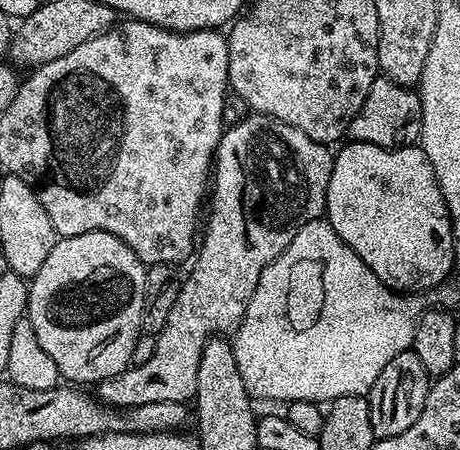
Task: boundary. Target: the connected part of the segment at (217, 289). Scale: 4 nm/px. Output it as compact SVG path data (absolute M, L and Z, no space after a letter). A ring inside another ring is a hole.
M251 112L249 116L244 118L243 121L236 122L231 129L229 126L223 132L218 144L216 166L212 173L212 201L214 197L214 207L210 213L210 223L207 227L205 224L203 237L196 249L196 256L189 266L189 268L191 267L190 274L185 274L182 290L176 299L176 307L172 307L172 311L168 314L168 323L156 335L156 351L152 355L152 359L148 359L148 363L131 365L130 368L125 369L120 375L110 377L107 381L103 381L97 386L96 396L105 405L113 405L116 409L127 409L128 407L140 407L144 403L164 403L165 401L189 402L196 391L196 371L200 371L200 355L204 351L204 347L210 342L212 337L230 335L237 330L248 311L248 299L252 299L252 295L260 283L262 272L285 251L288 243L292 243L292 239L296 239L296 231L300 231L300 227L304 227L304 223L317 221L325 214L328 179L332 175L334 153L331 150L326 150L329 148L323 142L308 139L308 135L304 135L304 131L296 131L296 127L292 127L280 119L255 112Z

